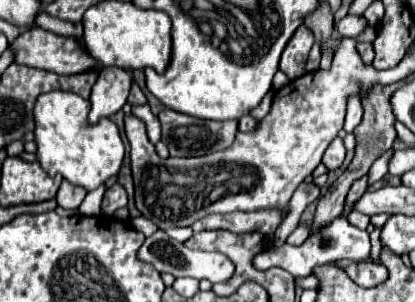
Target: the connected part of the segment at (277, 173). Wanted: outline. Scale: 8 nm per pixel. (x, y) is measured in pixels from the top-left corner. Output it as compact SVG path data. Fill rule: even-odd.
M342 39L342 45L334 53L330 71L318 69L314 73L306 73L304 77L290 81L288 85L278 89L278 93L274 95L274 101L272 101L272 109L260 121L258 131L254 131L250 135L238 133L234 143L228 149L208 153L202 157L182 157L182 159L168 157L166 161L162 161L148 141L146 125L138 117L126 115L124 117L124 133L130 141L130 165L132 165L132 177L134 177L134 187L136 187L138 211L144 217L148 217L150 221L154 221L160 229L166 229L166 227L188 227L194 221L198 221L206 215L212 215L212 213L286 207L286 203L290 201L296 187L308 175L312 175L312 171L320 165L326 147L332 143L332 139L342 129L342 121L344 121L344 113L346 113L346 99L350 95L360 95L362 87L370 87L370 83L388 85L392 81L394 81L392 71L378 71L372 65L366 65L362 61L362 57L356 51L356 39Z

